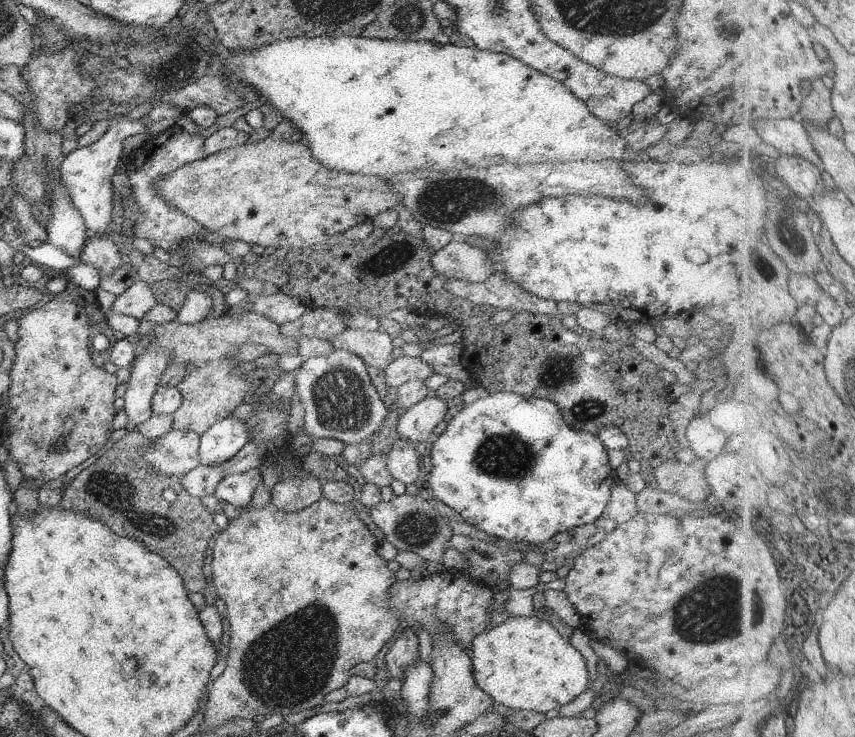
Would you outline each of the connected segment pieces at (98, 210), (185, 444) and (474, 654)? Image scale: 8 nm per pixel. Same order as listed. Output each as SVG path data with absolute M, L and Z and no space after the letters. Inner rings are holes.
M118 114L110 118L109 130L102 137L86 147L80 147L69 153L59 166L62 182L70 194L70 199L77 211L80 212L86 228L88 239L97 237L109 238L105 229L112 227L117 222L118 204L117 195L110 183L111 175L119 169L120 158L122 157L121 141L129 134L135 134L135 122L125 118L124 114Z
M171 428L146 444L142 458L161 477L180 479L199 466L198 444L194 432Z
M533 615L509 617L487 632L477 634L470 642L470 661L474 683L486 692L494 703L503 704L513 710L546 713L551 708L557 709L572 701L590 686L587 681L585 659L579 651L571 646L567 638L561 637L548 622Z

